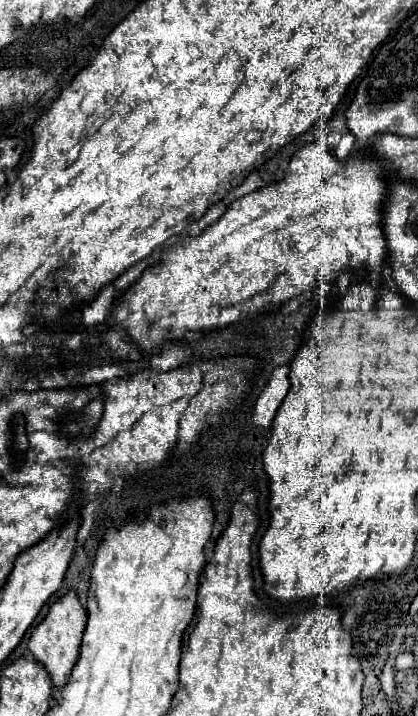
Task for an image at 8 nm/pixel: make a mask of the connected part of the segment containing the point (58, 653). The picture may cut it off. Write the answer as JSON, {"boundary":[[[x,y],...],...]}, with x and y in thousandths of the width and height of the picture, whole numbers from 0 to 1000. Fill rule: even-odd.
{"boundary":[[[165,824],[117,849],[112,863],[98,872],[89,872],[74,883],[69,908],[74,908],[79,919],[112,933],[132,961],[146,961],[160,953],[160,947],[170,944],[170,933],[179,930],[184,916],[189,916],[189,902],[194,902],[194,888],[199,888],[203,872],[208,872],[208,852],[194,846],[184,827]]]}

